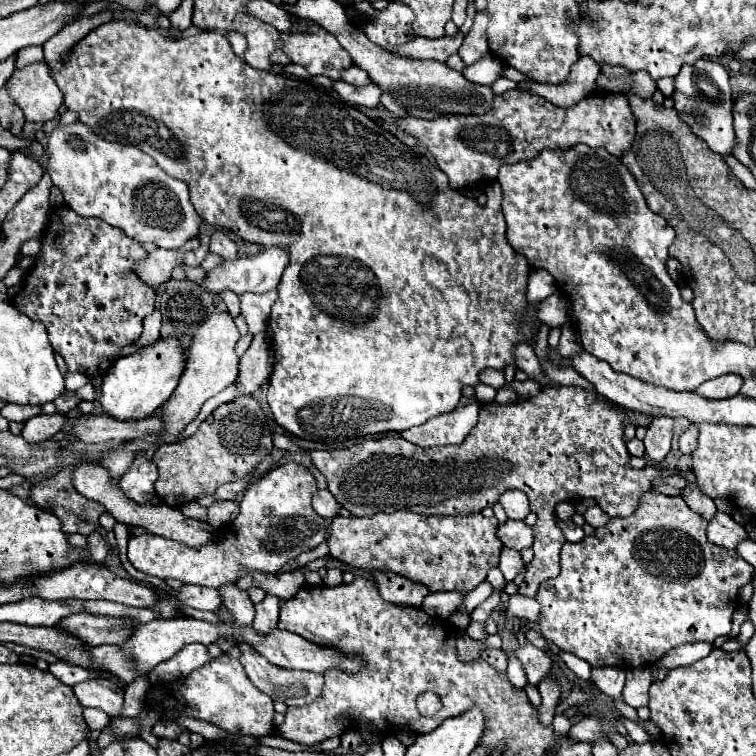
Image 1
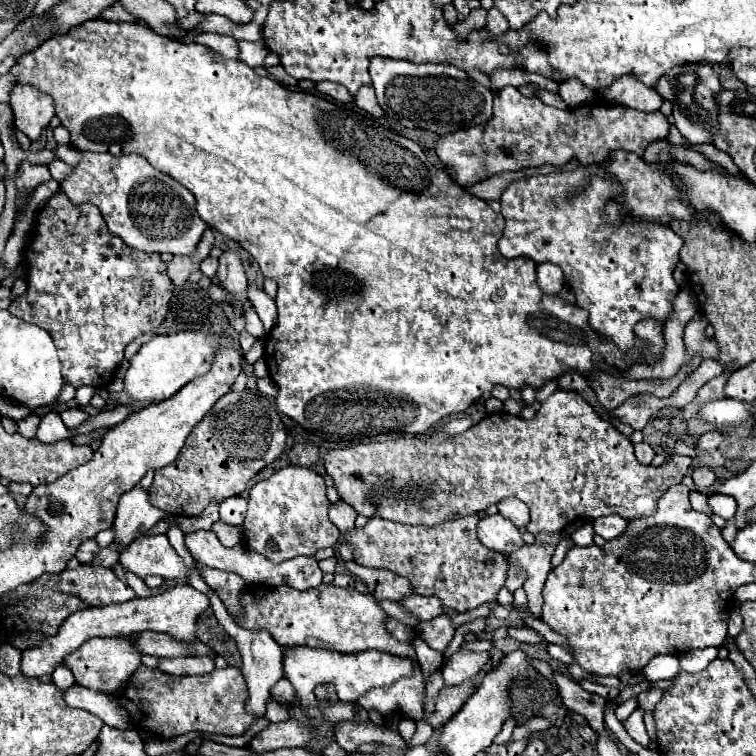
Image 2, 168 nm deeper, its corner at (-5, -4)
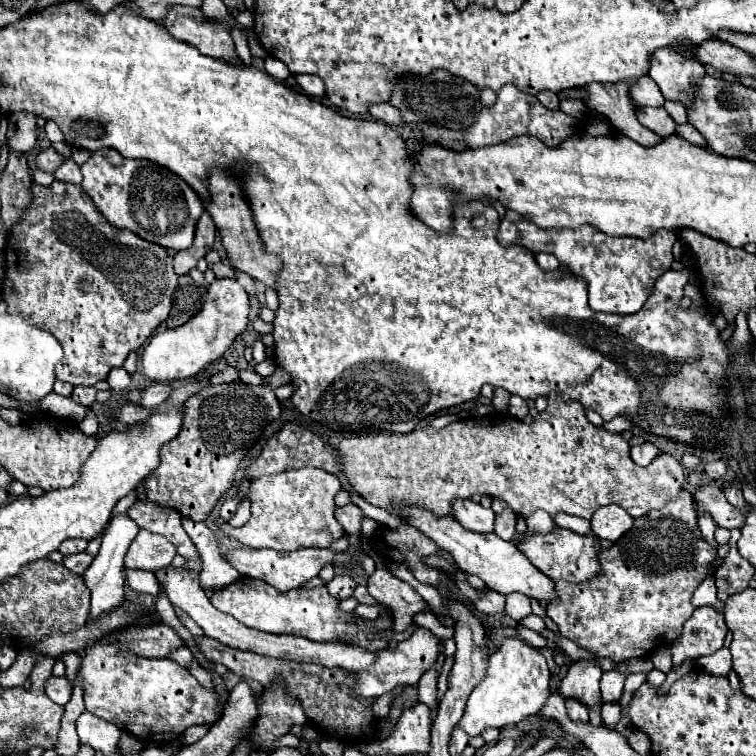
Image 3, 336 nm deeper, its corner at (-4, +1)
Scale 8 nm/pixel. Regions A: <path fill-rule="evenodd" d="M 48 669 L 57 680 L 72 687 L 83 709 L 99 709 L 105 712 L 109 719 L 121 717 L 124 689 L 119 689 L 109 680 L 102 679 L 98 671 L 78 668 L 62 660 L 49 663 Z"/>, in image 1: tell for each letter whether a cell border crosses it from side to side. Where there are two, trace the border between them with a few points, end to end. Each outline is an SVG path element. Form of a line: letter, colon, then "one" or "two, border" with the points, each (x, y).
A: two, border (100, 677), (85, 679), (71, 686)

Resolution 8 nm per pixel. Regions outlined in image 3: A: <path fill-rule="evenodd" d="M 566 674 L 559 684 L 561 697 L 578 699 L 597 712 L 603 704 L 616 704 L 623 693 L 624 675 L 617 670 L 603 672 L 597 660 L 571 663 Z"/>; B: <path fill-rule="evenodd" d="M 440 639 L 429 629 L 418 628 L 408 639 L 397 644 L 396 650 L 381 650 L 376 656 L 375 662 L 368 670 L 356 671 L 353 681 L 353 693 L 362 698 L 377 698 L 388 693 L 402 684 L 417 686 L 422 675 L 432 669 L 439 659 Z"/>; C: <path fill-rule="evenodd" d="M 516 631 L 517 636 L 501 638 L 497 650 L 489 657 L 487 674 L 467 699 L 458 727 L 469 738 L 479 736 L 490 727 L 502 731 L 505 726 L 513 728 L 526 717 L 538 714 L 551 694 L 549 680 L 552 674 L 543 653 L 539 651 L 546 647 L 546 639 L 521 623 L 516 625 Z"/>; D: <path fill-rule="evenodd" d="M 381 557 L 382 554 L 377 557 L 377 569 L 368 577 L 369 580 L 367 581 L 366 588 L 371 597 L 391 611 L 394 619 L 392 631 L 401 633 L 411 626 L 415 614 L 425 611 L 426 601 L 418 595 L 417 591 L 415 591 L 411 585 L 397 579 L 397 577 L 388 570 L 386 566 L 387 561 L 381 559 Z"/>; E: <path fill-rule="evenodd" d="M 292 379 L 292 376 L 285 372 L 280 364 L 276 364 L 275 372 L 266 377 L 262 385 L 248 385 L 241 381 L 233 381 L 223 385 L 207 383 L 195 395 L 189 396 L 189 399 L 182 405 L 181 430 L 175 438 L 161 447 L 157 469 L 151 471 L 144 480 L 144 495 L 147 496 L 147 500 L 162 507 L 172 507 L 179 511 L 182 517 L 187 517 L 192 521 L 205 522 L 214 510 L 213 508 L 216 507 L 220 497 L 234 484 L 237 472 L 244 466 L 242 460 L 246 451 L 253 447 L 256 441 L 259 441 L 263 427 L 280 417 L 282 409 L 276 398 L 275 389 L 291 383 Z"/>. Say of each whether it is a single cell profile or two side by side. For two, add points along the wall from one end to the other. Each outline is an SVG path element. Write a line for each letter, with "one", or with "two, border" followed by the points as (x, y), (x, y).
A: two, border (604, 672), (599, 680), (599, 691), (603, 703)
B: one
C: two, border (517, 637), (528, 643), (539, 649)
D: one
E: one

